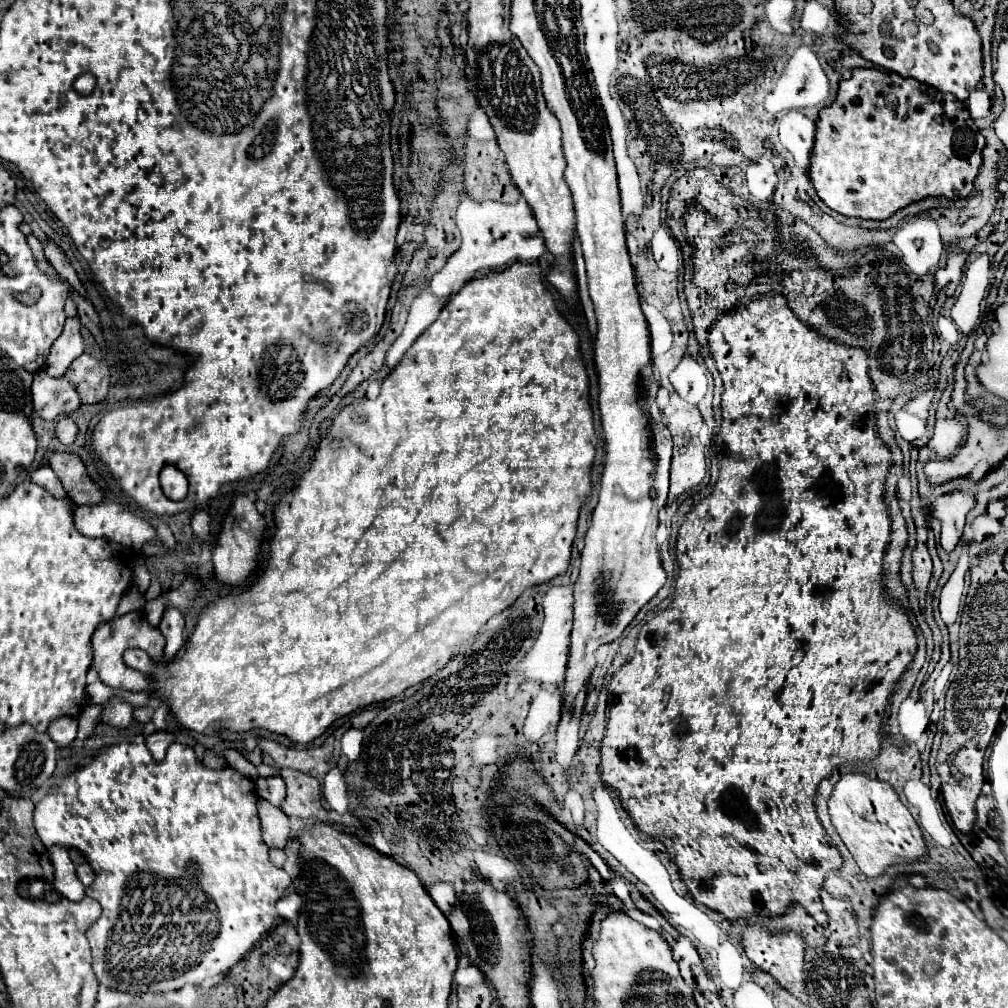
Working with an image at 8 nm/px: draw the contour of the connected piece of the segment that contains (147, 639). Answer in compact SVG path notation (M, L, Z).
M129 612L125 616L115 616L113 620L107 620L103 624L97 626L97 630L93 632L93 650L95 650L95 660L93 666L99 672L99 678L103 680L103 684L107 684L109 688L125 688L131 692L143 692L149 686L149 678L143 676L137 670L131 670L123 664L123 652L127 648L141 648L145 650L155 662L163 658L163 648L165 648L165 638L159 632L159 628L153 628L143 612Z

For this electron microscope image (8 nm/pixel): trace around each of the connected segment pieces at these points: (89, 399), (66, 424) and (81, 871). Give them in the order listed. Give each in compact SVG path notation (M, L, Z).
M81 354L65 372L73 384L77 384L77 392L81 392L83 404L97 404L105 400L109 390L109 364L105 358L97 360L89 354Z
M61 418L55 426L55 436L61 444L73 444L77 438L77 424L71 418Z
M83 862L83 864L77 866L77 876L83 882L83 886L89 886L93 882L93 878L95 878L95 872L93 872L93 868L87 862Z

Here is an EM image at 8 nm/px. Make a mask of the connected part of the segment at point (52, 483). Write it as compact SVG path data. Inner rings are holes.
M41 466L41 468L37 468L37 470L31 474L31 480L33 480L35 484L47 488L53 496L57 494L59 498L67 498L65 490L63 490L63 486L61 486L61 482L59 482L59 478L55 476L55 472L53 472L49 466Z

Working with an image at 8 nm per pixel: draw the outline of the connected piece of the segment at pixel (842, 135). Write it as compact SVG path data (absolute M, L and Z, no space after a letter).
M853 68L849 78L841 78L835 100L827 108L821 108L815 126L817 126L815 144L811 150L811 164L809 164L807 176L809 176L809 180L817 192L817 196L831 210L835 210L843 216L857 216L857 218L871 218L871 220L887 220L897 210L905 208L911 202L927 198L927 196L945 196L949 200L969 196L973 190L973 180L975 180L977 170L981 166L981 150L985 146L985 138L981 136L979 128L971 120L969 110L965 108L965 102L957 100L953 94L943 94L929 84L921 84L913 78L903 78L903 76L897 76L895 72L885 72L885 70L875 70L875 68Z

